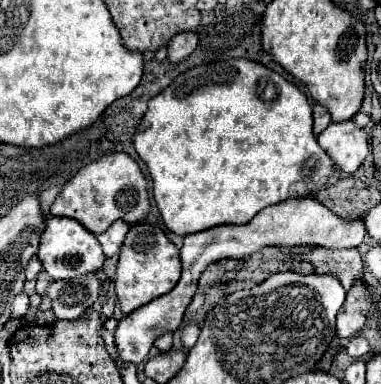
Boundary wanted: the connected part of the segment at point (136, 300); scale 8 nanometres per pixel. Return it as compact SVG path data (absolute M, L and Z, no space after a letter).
M149 223L133 225L121 247L115 275L115 297L119 301L123 315L131 315L141 305L169 293L177 285L179 275L181 275L179 249L167 239L163 229Z

